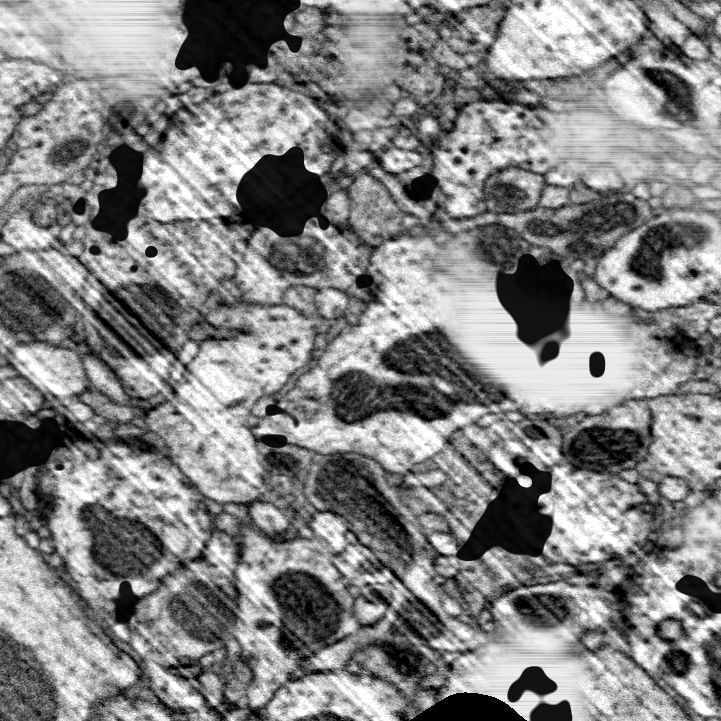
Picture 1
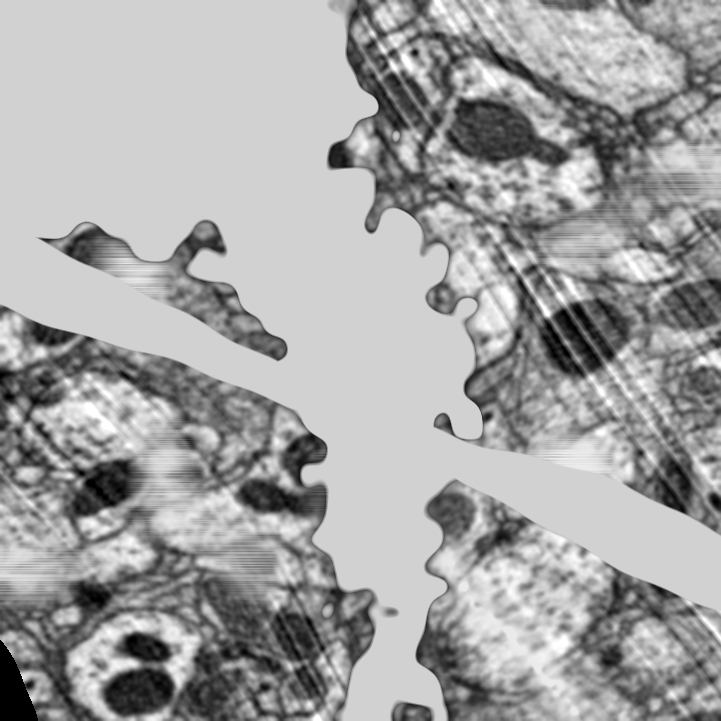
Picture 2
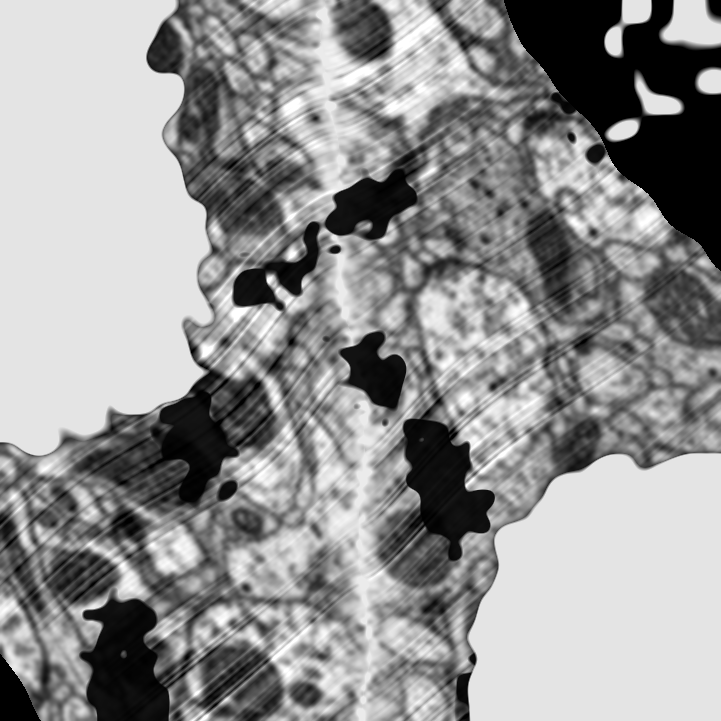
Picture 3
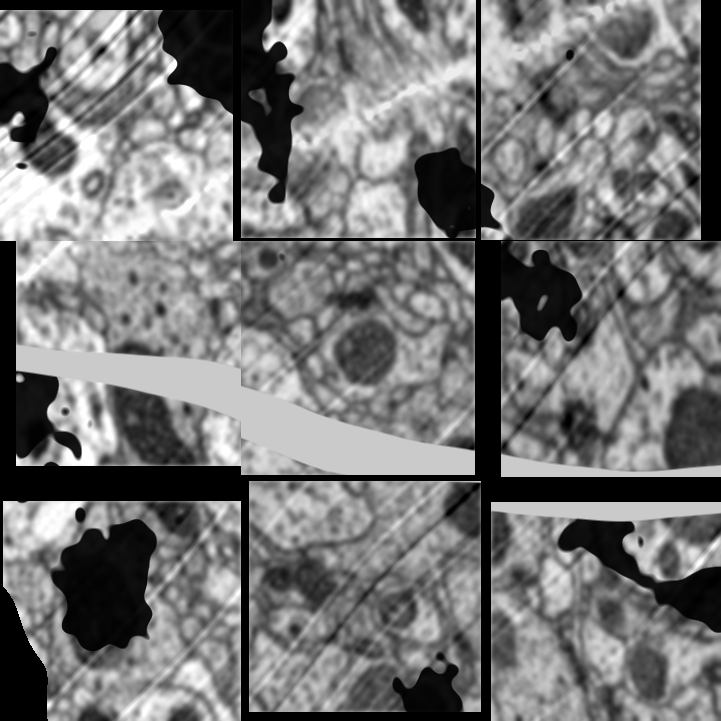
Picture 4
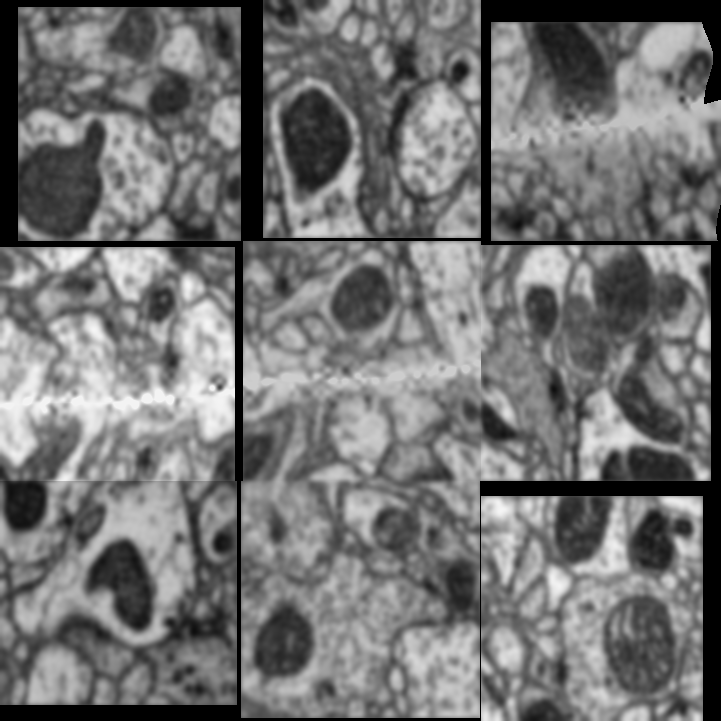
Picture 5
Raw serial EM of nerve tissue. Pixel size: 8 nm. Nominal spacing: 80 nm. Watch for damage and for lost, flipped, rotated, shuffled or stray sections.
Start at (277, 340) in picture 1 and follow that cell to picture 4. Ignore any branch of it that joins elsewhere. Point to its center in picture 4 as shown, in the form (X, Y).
(607, 370)

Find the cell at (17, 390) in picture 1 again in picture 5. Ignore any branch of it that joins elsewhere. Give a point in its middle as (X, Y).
(181, 53)

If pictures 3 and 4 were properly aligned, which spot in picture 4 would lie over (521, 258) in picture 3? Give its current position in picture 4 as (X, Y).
(177, 411)

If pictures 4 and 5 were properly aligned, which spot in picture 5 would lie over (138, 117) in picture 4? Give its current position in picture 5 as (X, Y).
(32, 598)

